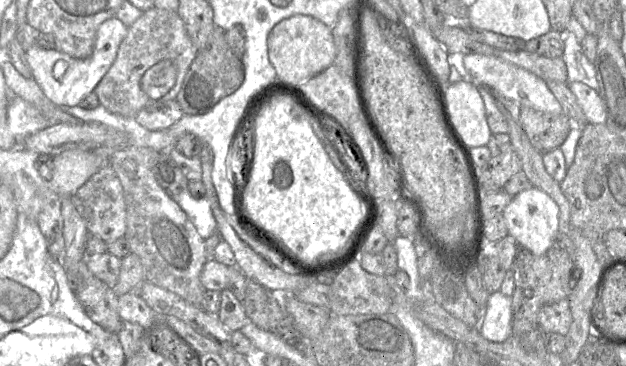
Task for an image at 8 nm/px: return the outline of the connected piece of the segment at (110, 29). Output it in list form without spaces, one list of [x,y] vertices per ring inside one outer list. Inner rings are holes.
[[[115,17],[107,19],[98,27],[93,52],[85,59],[73,58],[57,49],[30,47],[25,50],[25,56],[32,71],[32,78],[56,106],[76,106],[87,94],[95,90],[108,72],[127,34],[128,27],[122,21]]]

